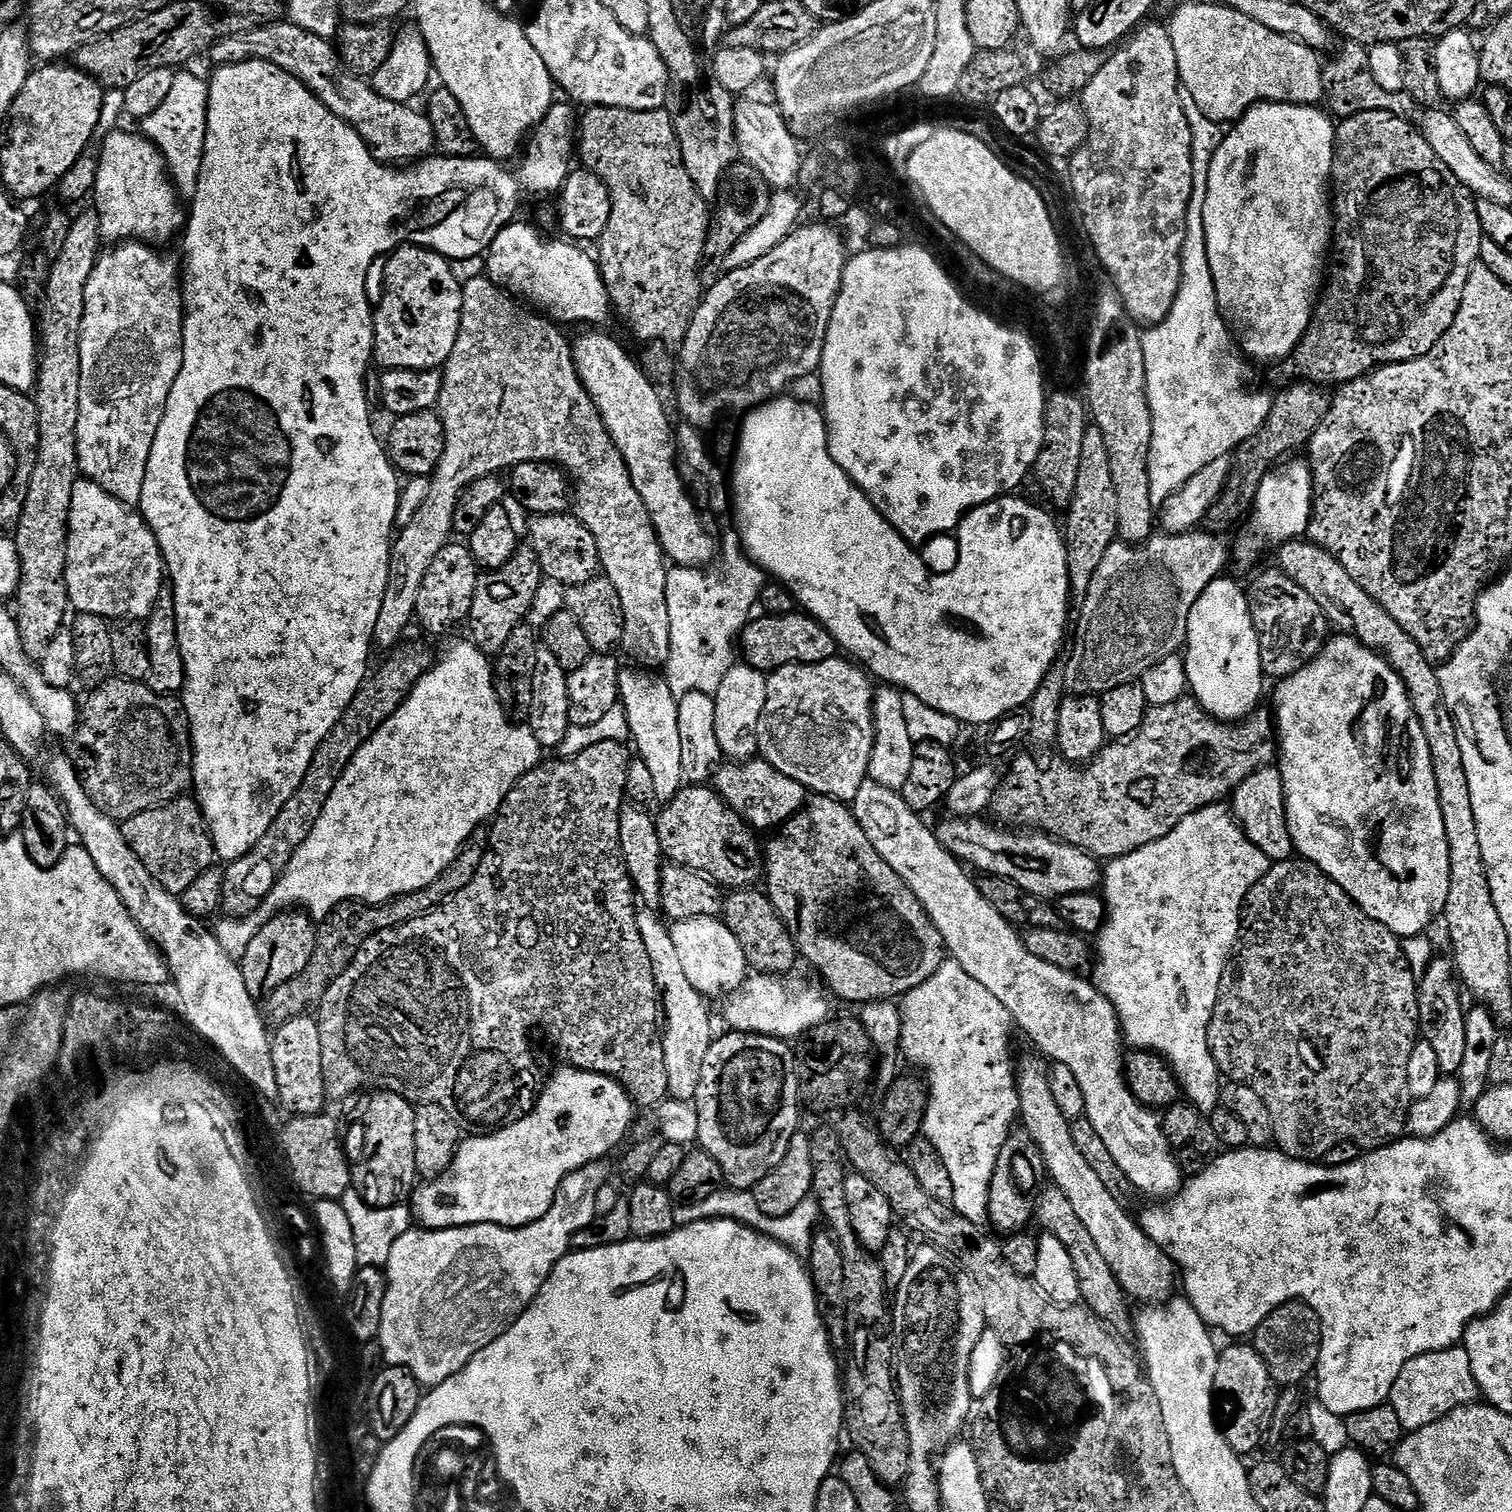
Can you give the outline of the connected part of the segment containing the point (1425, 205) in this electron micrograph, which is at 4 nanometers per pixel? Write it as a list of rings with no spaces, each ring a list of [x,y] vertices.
[[[1382,110],[1354,114],[1336,124],[1336,149],[1332,159],[1330,188],[1334,193],[1334,227],[1330,245],[1332,273],[1329,276],[1327,273],[1326,283],[1312,313],[1310,326],[1294,353],[1296,368],[1304,375],[1301,377],[1317,386],[1343,386],[1352,380],[1367,376],[1369,372],[1375,372],[1377,368],[1383,368],[1386,364],[1405,364],[1408,360],[1422,358],[1430,350],[1434,350],[1434,346],[1444,337],[1446,330],[1450,330],[1462,306],[1462,290],[1466,290],[1466,282],[1470,278],[1472,268],[1480,259],[1480,247],[1486,238],[1478,222],[1476,200],[1472,193],[1462,186],[1462,182],[1458,182],[1458,178],[1454,178],[1454,174],[1450,174],[1446,162],[1442,162],[1442,158],[1434,154],[1430,142],[1426,142],[1419,127]]]

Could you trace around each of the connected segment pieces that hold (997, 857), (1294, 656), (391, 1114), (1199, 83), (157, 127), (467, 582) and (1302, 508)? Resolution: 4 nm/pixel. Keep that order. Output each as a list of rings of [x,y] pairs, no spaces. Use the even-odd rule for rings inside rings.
[[[988,818],[947,819],[935,829],[937,838],[957,860],[973,869],[976,867],[977,873],[1006,878],[1022,891],[1049,902],[1066,894],[1093,891],[1101,883],[1101,861],[1089,852],[1062,844],[1053,836],[1045,836],[1039,830],[1013,830]]]
[[[1264,572],[1252,588],[1247,589],[1248,605],[1256,633],[1260,639],[1260,657],[1265,677],[1279,682],[1285,676],[1302,670],[1319,654],[1330,636],[1330,625],[1324,611],[1285,572]]]
[[[376,1090],[360,1112],[360,1124],[346,1136],[346,1151],[352,1165],[352,1188],[360,1192],[370,1207],[403,1204],[418,1187],[414,1158],[415,1107],[396,1092]]]
[[[1222,2],[1184,4],[1173,14],[1172,21],[1167,21],[1166,27],[1174,42],[1178,74],[1187,99],[1216,124],[1231,125],[1248,113],[1255,104],[1271,102],[1316,106],[1325,99],[1322,60],[1316,57],[1319,56],[1317,49],[1307,48],[1293,36],[1274,34],[1274,30],[1266,30],[1266,26],[1254,22],[1254,18],[1246,18],[1246,14],[1227,8]]]
[[[180,70],[176,72],[174,78],[174,86],[170,89],[170,94],[166,97],[166,102],[162,102],[162,106],[158,106],[158,110],[154,110],[154,114],[150,114],[142,122],[142,135],[145,140],[149,140],[155,148],[160,149],[160,154],[164,158],[164,167],[168,169],[168,175],[173,184],[176,185],[177,193],[181,197],[190,198],[198,190],[198,182],[200,181],[200,171],[202,170],[202,158],[204,157],[204,147],[206,146],[206,130],[208,129],[208,80],[205,77],[195,76],[192,72],[184,72],[188,70]]]
[[[449,542],[434,558],[426,578],[422,578],[422,588],[418,590],[415,619],[428,632],[448,632],[455,624],[463,625],[470,614],[474,602],[474,590],[478,579],[478,565],[472,551],[463,543]]]
[[[1288,458],[1277,463],[1272,471],[1265,474],[1258,486],[1256,501],[1250,509],[1252,521],[1248,524],[1253,537],[1248,536],[1245,540],[1238,541],[1236,548],[1234,544],[1235,559],[1237,556],[1244,564],[1255,558],[1260,544],[1289,544],[1291,540],[1301,539],[1307,533],[1312,517],[1312,465],[1304,458],[1292,459],[1296,458]]]

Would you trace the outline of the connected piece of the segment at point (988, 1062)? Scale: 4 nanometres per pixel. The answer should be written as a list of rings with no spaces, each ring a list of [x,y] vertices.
[[[951,958],[945,959],[940,969],[929,980],[922,982],[922,986],[918,986],[904,995],[899,1009],[901,1014],[900,1051],[903,1059],[905,1061],[908,1059],[914,1067],[921,1068],[921,1070],[916,1070],[923,1073],[928,1086],[928,1105],[926,1106],[926,1114],[924,1115],[922,1136],[933,1144],[934,1150],[942,1158],[943,1165],[947,1167],[947,1173],[950,1174],[951,1185],[954,1186],[954,1198],[950,1203],[951,1207],[955,1208],[958,1214],[962,1214],[962,1218],[970,1218],[970,1222],[981,1226],[987,1225],[988,1203],[990,1202],[990,1178],[994,1178],[994,1166],[998,1162],[998,1154],[1002,1150],[1006,1138],[1014,1130],[1015,1124],[1012,1123],[1017,1123],[1020,1115],[1020,1098],[1016,1089],[1014,1056],[1012,1060],[1012,1040],[1008,1037],[1008,1031],[1013,1031],[1014,1028],[1012,1018],[1002,1006],[1002,1002],[998,1002],[998,998],[994,998],[994,994],[990,994],[990,990],[986,990],[986,986],[982,986],[982,982],[974,982],[974,978],[970,978],[970,974],[966,974],[966,970],[962,970],[962,966],[957,960]]]

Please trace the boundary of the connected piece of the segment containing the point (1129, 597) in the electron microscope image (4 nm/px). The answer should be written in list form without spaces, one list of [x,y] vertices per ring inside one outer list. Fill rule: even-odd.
[[[1205,530],[1182,534],[1154,534],[1142,544],[1113,543],[1098,570],[1091,579],[1085,602],[1079,605],[1080,625],[1076,628],[1076,641],[1072,644],[1072,657],[1066,660],[1065,686],[1069,693],[1078,696],[1099,697],[1114,690],[1114,686],[1139,681],[1162,658],[1177,655],[1188,638],[1188,619],[1194,602],[1210,586],[1221,579],[1224,567],[1230,560],[1230,548]]]

